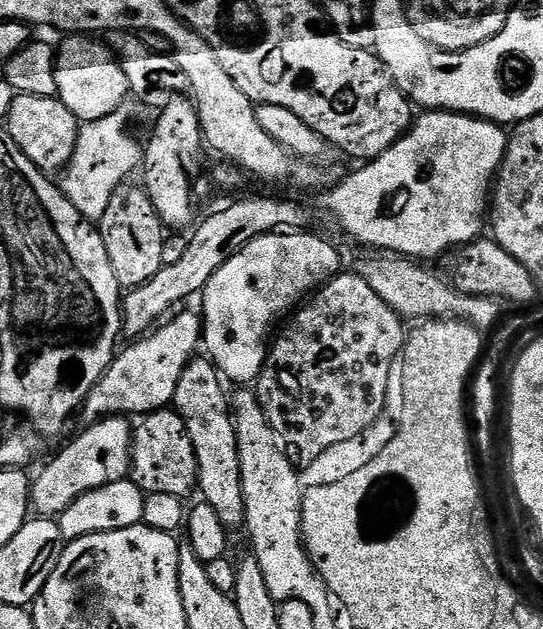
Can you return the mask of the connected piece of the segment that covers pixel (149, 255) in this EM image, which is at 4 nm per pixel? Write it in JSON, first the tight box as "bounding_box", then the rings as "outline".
{"bounding_box":[100,183,167,290],"outline":[[[124,183],[112,195],[108,211],[104,211],[100,222],[100,232],[104,247],[108,251],[108,263],[116,271],[116,279],[123,290],[140,289],[167,264],[166,237],[164,226],[152,199],[141,184]]]}

